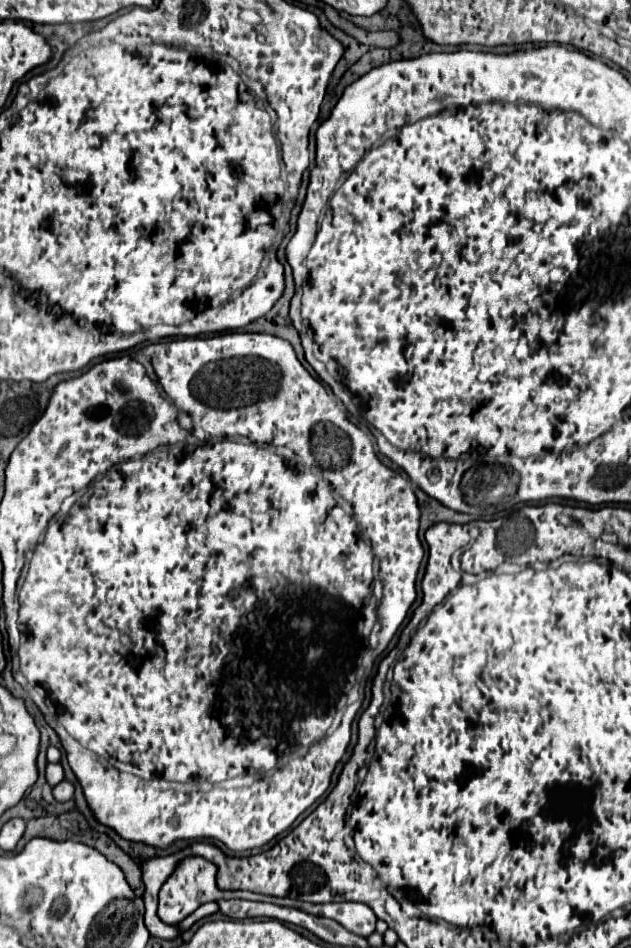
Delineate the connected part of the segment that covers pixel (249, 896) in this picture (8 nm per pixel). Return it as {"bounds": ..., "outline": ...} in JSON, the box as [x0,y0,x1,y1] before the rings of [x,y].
{"bounds":[159,858,253,924],"outline":[[[185,858],[169,876],[169,880],[163,884],[159,892],[159,918],[165,924],[179,924],[183,918],[193,914],[201,904],[213,902],[213,900],[227,900],[227,898],[243,898],[243,900],[253,900],[253,892],[221,892],[215,884],[215,864],[203,860],[203,858]]]}

